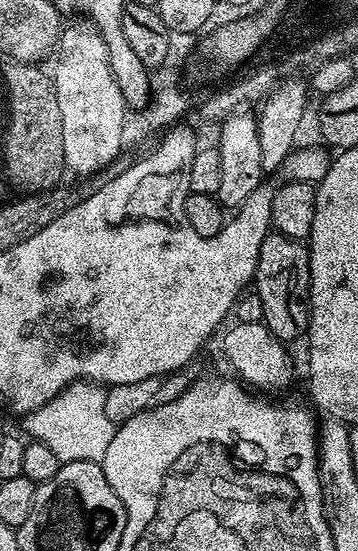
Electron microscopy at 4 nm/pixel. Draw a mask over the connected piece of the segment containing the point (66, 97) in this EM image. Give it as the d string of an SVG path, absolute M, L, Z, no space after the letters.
M77 20L81 22L75 22L71 25L69 23L62 29L61 37L58 41L58 48L55 52L55 68L51 70L51 77L53 80L53 87L56 89L56 95L58 97L59 112L62 113L63 119L63 148L64 148L64 162L65 168L68 173L75 173L79 178L88 178L93 174L108 167L120 153L122 153L123 144L121 142L121 131L123 129L123 120L127 107L125 104L125 97L122 96L122 90L115 82L114 74L110 68L110 58L107 56L106 41L103 40L102 34L98 32L96 26L88 20Z

